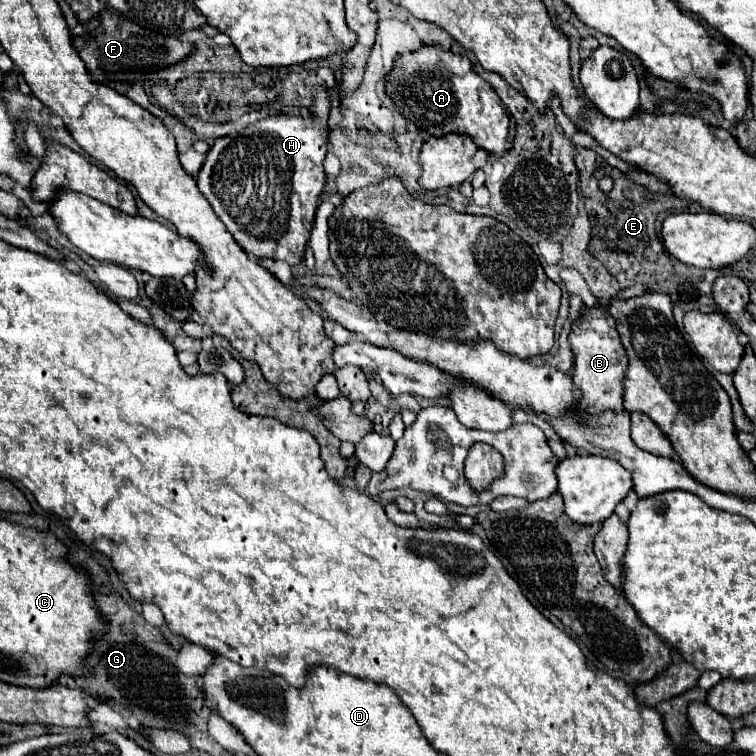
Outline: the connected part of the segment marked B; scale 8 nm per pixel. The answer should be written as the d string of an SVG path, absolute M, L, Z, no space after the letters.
M584 308L582 316L572 326L570 344L572 344L572 350L574 350L572 380L582 390L580 406L586 412L588 410L622 410L624 408L622 406L622 380L624 380L626 366L628 366L628 358L626 358L626 350L624 350L624 346L620 342L620 336L616 332L614 318L608 314L608 310L606 308Z

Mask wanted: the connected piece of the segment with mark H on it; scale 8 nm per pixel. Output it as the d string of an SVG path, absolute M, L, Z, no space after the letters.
M320 88L312 94L314 108L312 108L312 122L310 124L298 124L294 116L268 116L264 120L258 120L256 124L232 132L224 138L218 138L210 152L206 154L204 166L196 176L198 188L204 194L204 198L214 208L216 216L226 224L228 232L234 236L234 240L250 254L262 258L274 258L274 260L286 260L288 264L298 264L304 256L306 242L310 238L314 212L320 202L320 194L326 184L326 172L324 172L324 156L328 152L328 142L322 136L322 130L326 128L328 116L330 116L330 94Z

